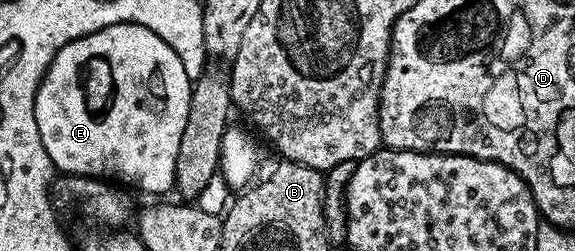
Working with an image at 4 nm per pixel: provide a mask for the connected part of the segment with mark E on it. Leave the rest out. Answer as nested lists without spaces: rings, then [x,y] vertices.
[[[116,24],[107,26],[95,34],[87,34],[78,40],[72,40],[63,50],[55,54],[49,64],[41,85],[37,88],[35,102],[35,122],[39,122],[39,138],[43,138],[43,146],[51,158],[54,169],[58,173],[70,176],[88,176],[90,178],[110,178],[126,180],[145,192],[173,192],[177,183],[175,160],[179,158],[179,142],[183,142],[183,126],[187,126],[187,110],[189,109],[189,94],[191,81],[187,70],[183,70],[183,62],[159,34],[147,30],[138,24]]]

